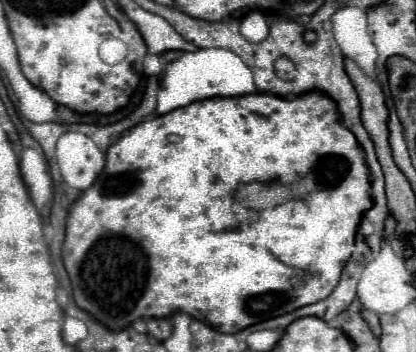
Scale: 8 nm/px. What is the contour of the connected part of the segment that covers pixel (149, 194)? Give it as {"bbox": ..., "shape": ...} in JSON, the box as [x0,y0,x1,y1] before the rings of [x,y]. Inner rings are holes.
{"bbox":[61,91,373,333],"shape":[[[307,91],[291,99],[277,97],[271,93],[251,93],[241,97],[213,97],[213,99],[193,101],[187,107],[175,109],[165,115],[157,115],[153,119],[135,125],[129,131],[129,135],[113,143],[107,149],[107,163],[99,179],[73,203],[73,209],[67,215],[65,241],[61,249],[63,265],[73,287],[73,299],[79,309],[87,311],[109,331],[121,331],[129,323],[141,317],[171,317],[173,313],[181,311],[213,327],[229,327],[229,329],[217,329],[219,333],[237,333],[249,325],[285,315],[303,305],[317,303],[335,289],[339,275],[353,253],[359,221],[373,207],[369,189],[371,189],[369,167],[365,163],[363,149],[357,137],[341,123],[341,113],[337,103],[323,91]],[[293,275],[325,275],[325,277],[293,277]]]}

